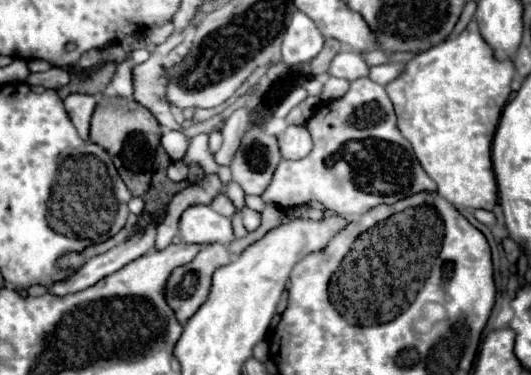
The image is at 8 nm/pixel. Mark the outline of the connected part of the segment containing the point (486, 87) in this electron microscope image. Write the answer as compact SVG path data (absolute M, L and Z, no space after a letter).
M471 20L469 26L455 38L449 38L405 64L405 72L385 86L395 112L401 134L411 142L417 160L423 170L437 182L437 192L455 206L493 210L497 204L497 182L491 162L491 142L501 118L501 110L511 96L511 80L515 66L511 60L497 60L493 48L481 36L477 22Z

